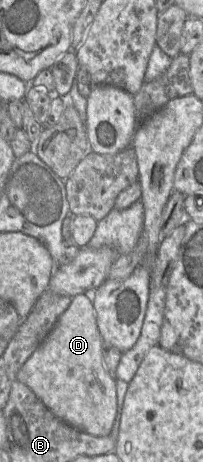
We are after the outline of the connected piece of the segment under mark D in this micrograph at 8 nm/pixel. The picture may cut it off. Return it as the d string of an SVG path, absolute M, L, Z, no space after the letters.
M75 295L47 337L17 372L18 380L27 385L56 417L95 436L110 435L117 414L116 378L103 364L102 343L92 297Z

